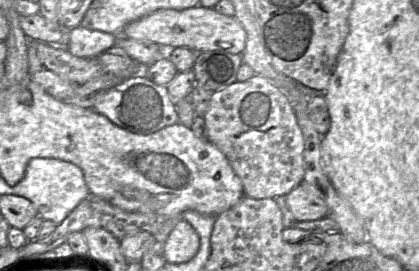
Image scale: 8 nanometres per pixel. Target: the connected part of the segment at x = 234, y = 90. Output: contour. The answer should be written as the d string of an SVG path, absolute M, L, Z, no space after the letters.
M255 74L244 82L234 82L213 93L203 119L207 139L227 158L240 178L244 195L253 199L286 196L304 177L302 131L287 97L266 77Z

